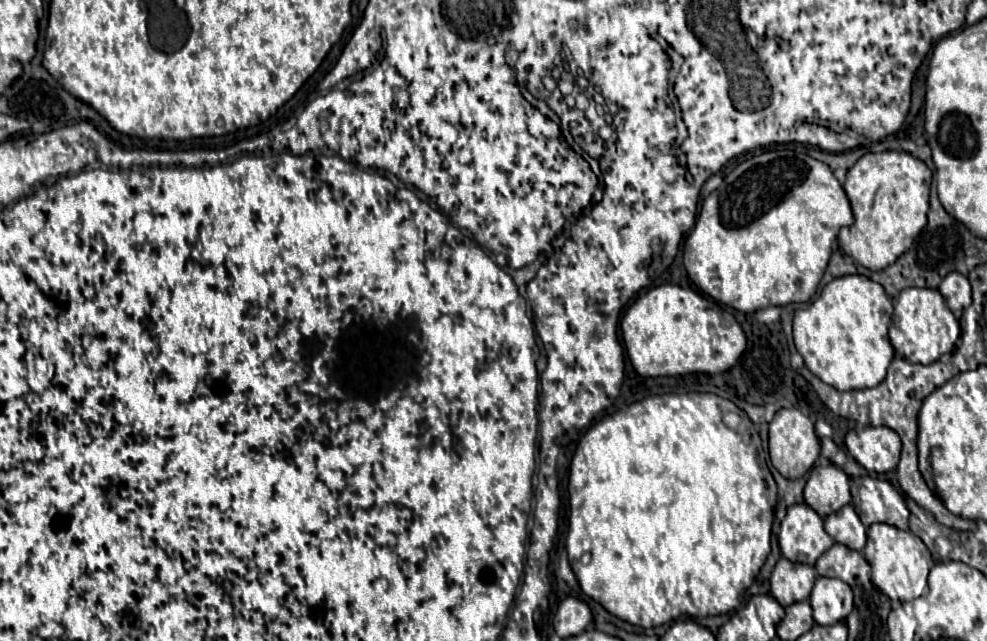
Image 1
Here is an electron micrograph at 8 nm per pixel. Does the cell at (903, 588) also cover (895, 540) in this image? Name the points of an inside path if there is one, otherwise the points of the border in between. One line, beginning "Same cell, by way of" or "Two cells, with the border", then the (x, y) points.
Same cell, by way of (899, 565)

